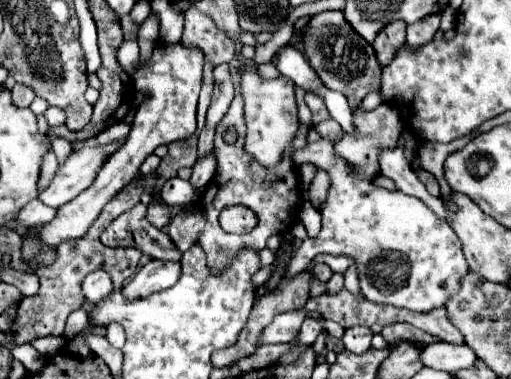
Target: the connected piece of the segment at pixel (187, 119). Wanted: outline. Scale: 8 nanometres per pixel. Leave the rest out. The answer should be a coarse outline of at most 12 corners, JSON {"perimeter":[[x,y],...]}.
{"perimeter":[[158,45],[124,147],[40,231],[82,237],[158,145],[194,135],[204,53]]}

